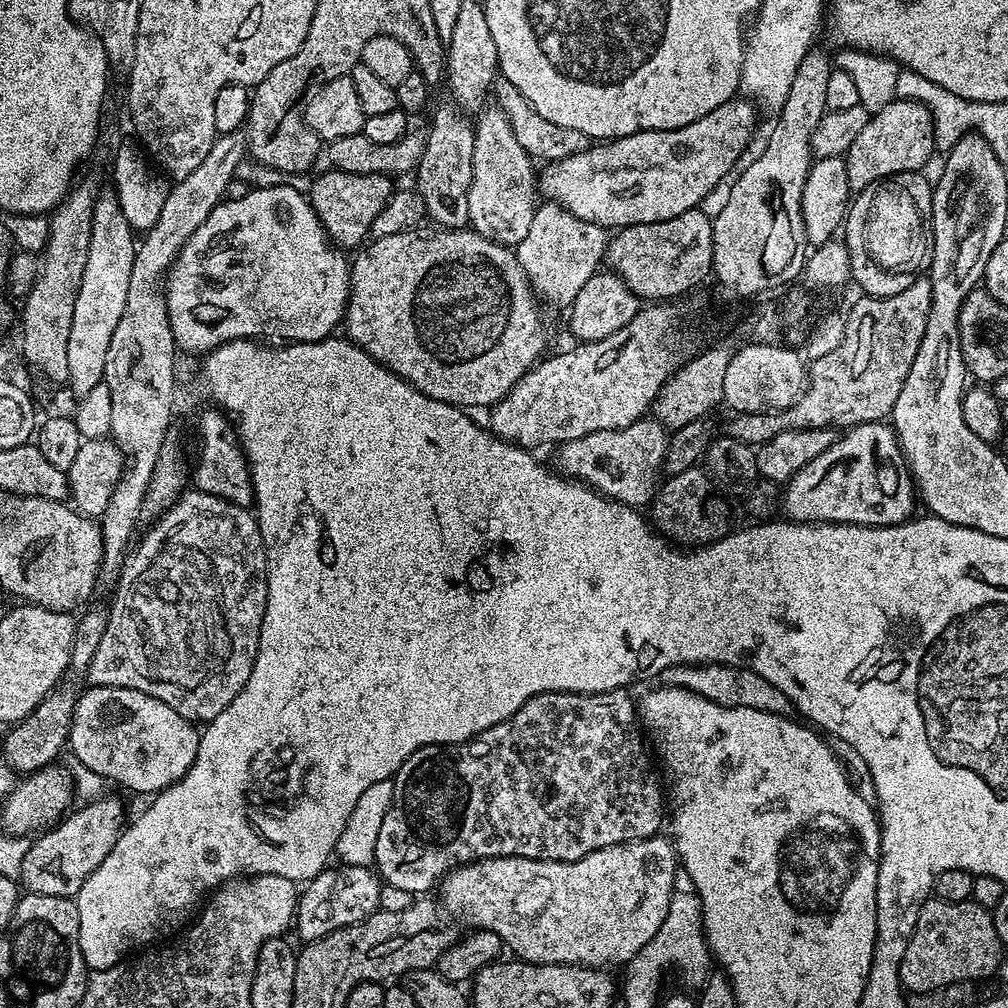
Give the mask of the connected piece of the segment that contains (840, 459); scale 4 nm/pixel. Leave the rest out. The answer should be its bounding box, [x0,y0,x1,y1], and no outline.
[782,423,918,528]

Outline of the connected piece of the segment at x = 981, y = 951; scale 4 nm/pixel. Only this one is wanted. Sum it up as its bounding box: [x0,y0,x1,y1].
[900,898,1002,993]

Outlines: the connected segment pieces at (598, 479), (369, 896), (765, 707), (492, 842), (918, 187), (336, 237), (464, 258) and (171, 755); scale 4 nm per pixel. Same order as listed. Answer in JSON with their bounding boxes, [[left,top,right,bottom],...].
[[555,418,669,510],[294,864,382,941],[659,664,793,716],[375,688,666,894],[842,172,933,296],[308,169,394,250],[342,226,548,410],[68,686,200,796]]

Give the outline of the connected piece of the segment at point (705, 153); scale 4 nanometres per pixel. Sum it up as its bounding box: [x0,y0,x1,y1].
[538,98,758,230]

